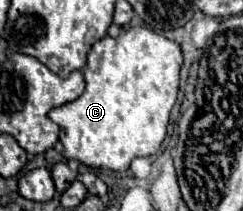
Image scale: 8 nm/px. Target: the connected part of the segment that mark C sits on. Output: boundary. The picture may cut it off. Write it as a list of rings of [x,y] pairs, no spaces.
[[[131,27],[119,37],[103,37],[93,43],[87,65],[83,67],[85,91],[71,103],[53,107],[47,117],[59,125],[59,141],[63,145],[65,159],[77,159],[79,163],[95,169],[125,171],[129,169],[131,159],[143,155],[155,155],[161,149],[161,143],[167,133],[169,113],[177,101],[179,91],[179,69],[183,63],[181,47],[167,37],[145,29]]]

